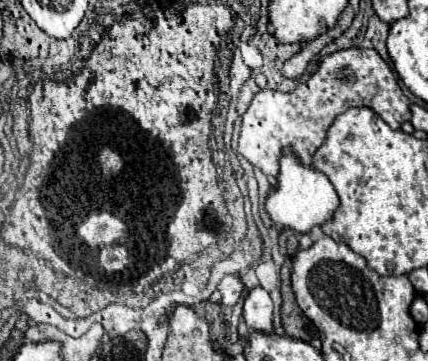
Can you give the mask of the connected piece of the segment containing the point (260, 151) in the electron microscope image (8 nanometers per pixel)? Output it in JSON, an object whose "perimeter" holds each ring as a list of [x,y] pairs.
{"perimeter":[[[342,49],[326,55],[306,83],[294,91],[258,91],[242,117],[238,151],[266,175],[278,175],[278,157],[284,145],[292,145],[298,157],[308,163],[316,149],[326,141],[334,119],[350,107],[370,107],[392,129],[410,121],[410,101],[404,97],[388,63],[374,49]]]}

